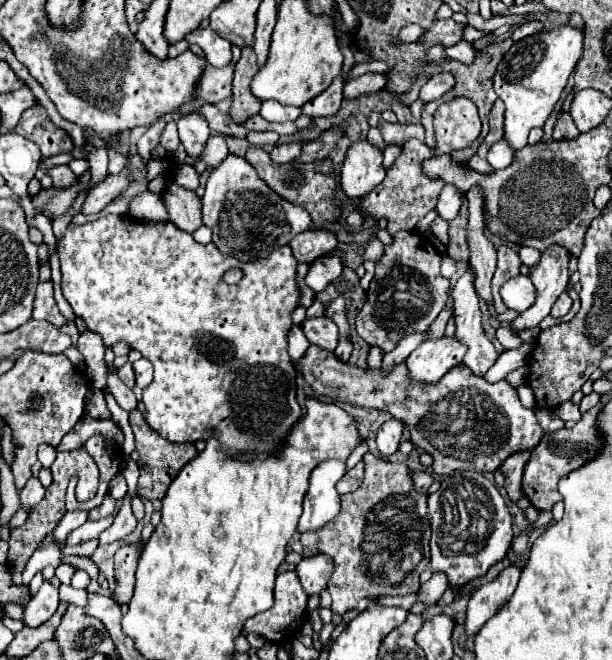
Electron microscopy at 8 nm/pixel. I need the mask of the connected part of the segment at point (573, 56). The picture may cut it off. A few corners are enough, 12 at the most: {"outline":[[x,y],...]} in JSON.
{"outline":[[561,25],[513,43],[495,73],[519,151],[551,115],[583,49]]}

